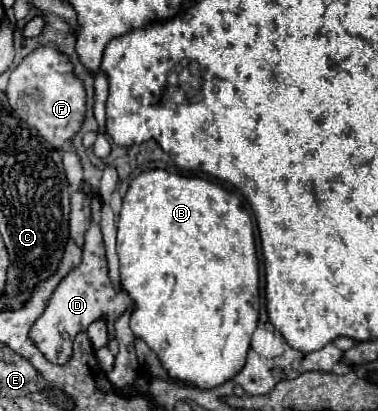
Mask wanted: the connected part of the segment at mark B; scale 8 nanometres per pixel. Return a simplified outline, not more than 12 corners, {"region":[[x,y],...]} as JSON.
{"region":[[135,176],[131,330],[185,384],[245,364],[259,262],[241,200]]}

